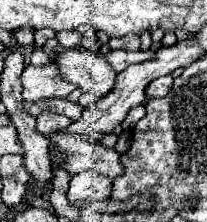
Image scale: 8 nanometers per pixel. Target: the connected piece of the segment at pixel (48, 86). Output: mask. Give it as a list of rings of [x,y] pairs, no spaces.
[[[54,63],[44,67],[28,65],[20,81],[22,81],[22,99],[30,103],[40,99],[50,99],[50,97],[68,97],[76,89],[72,83],[66,83],[58,75]]]

